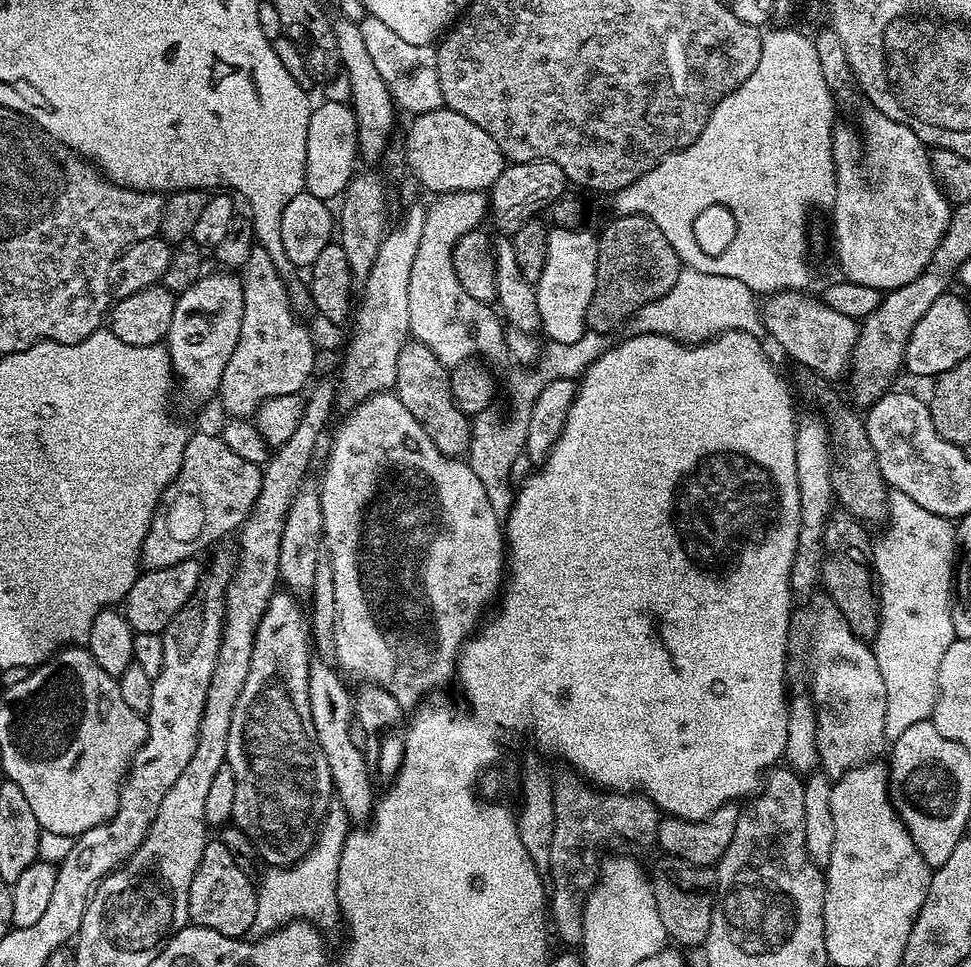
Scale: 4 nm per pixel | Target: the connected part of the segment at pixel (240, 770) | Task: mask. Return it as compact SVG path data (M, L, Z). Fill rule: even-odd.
M278 590L269 598L266 606L266 614L256 631L254 638L254 650L250 658L250 675L246 678L246 686L242 686L242 694L238 694L238 706L234 706L234 718L230 718L230 742L228 743L228 758L226 763L233 770L234 782L234 806L231 819L235 827L241 828L252 839L259 859L265 860L268 866L287 866L297 864L303 856L312 850L312 844L316 840L316 833L320 831L320 824L324 821L324 815L328 813L328 807L334 802L334 789L332 787L332 775L330 766L326 762L326 756L322 754L322 746L318 742L318 730L314 728L314 718L310 712L310 690L308 679L310 678L310 662L314 655L314 643L309 617L300 609L301 601L287 590Z

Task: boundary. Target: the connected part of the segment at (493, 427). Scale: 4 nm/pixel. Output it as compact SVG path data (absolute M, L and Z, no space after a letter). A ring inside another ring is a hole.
M586 330L582 334L582 338L578 338L578 342L551 342L543 349L542 359L535 370L520 370L520 373L508 384L508 404L512 407L513 414L520 419L520 424L506 424L504 426L496 424L495 411L492 410L480 412L472 420L472 441L468 447L466 462L472 467L474 474L478 474L478 482L482 482L483 488L486 489L486 498L490 498L490 506L494 506L497 516L501 518L507 517L508 511L512 508L512 501L514 499L514 484L512 488L511 480L512 467L515 466L516 459L522 456L524 452L524 443L526 442L526 434L528 433L528 425L524 422L530 418L538 394L552 380L575 381L577 378L583 376L585 370L606 351L604 340L606 340L605 333Z

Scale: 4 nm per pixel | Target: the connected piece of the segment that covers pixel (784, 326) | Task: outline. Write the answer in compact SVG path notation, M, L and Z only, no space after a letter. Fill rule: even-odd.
M803 291L774 292L763 301L759 309L761 322L769 337L776 339L776 344L792 359L808 368L821 379L834 378L847 371L851 358L856 352L858 335L857 321L846 318L846 314L838 314L821 299L814 300Z

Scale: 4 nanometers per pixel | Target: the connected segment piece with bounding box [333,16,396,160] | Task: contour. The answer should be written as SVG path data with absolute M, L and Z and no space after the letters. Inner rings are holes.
M337 17L333 21L335 42L338 44L338 54L344 74L348 74L348 97L350 107L354 111L357 122L358 152L364 159L376 160L383 154L394 128L394 112L396 105L390 90L382 76L378 73L374 61L363 41L358 23Z

